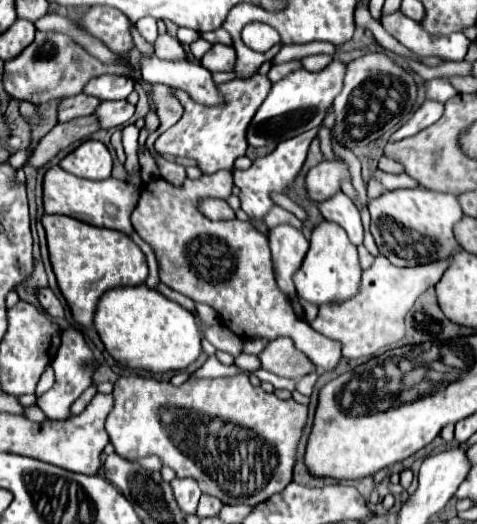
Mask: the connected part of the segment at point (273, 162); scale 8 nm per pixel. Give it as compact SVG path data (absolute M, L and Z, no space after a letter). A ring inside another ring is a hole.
M317 128L309 130L307 134L301 134L297 138L289 138L285 142L281 142L271 154L267 154L263 158L257 158L249 170L235 170L233 172L235 186L241 188L241 210L249 216L249 224L255 230L259 230L261 234L265 234L265 236L269 234L269 228L265 226L263 218L275 206L271 194L289 194L293 190L295 178L299 176L299 172L305 164L307 148L309 148L309 144L315 136L317 136Z

